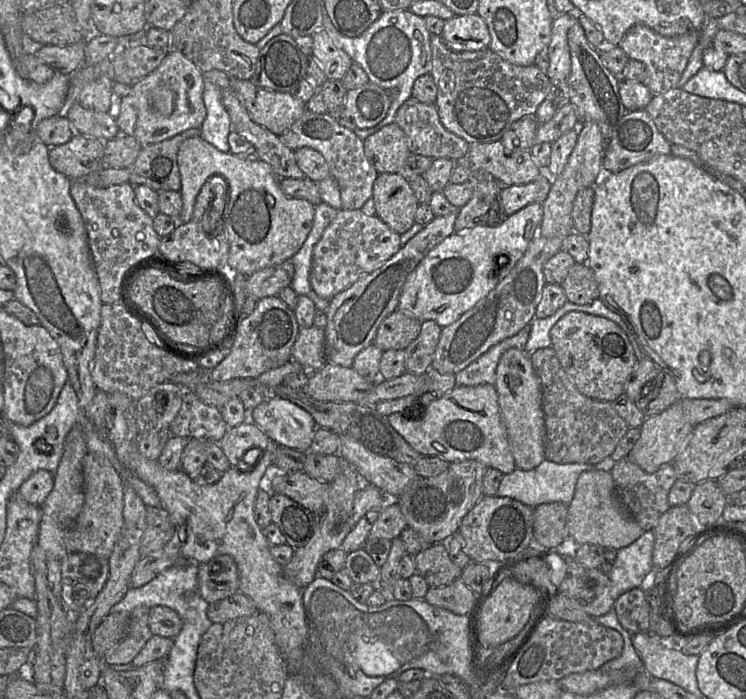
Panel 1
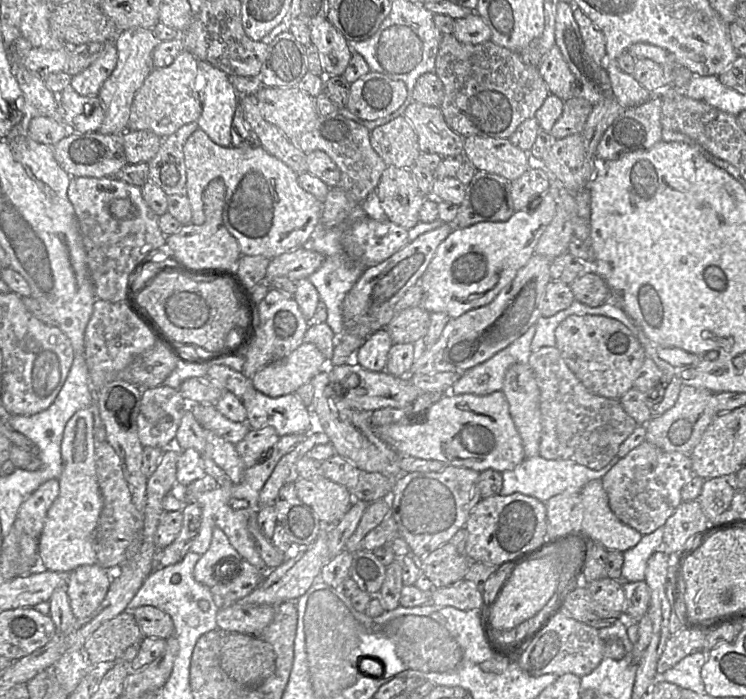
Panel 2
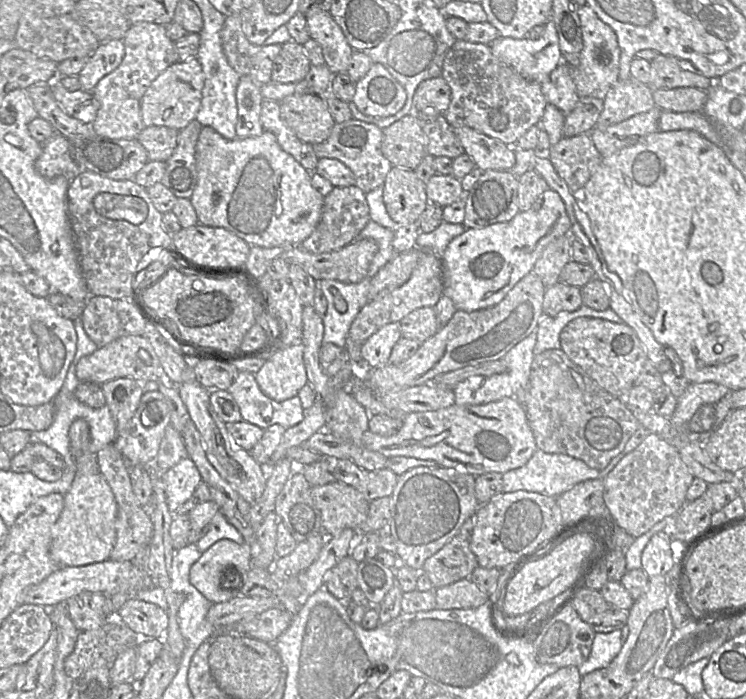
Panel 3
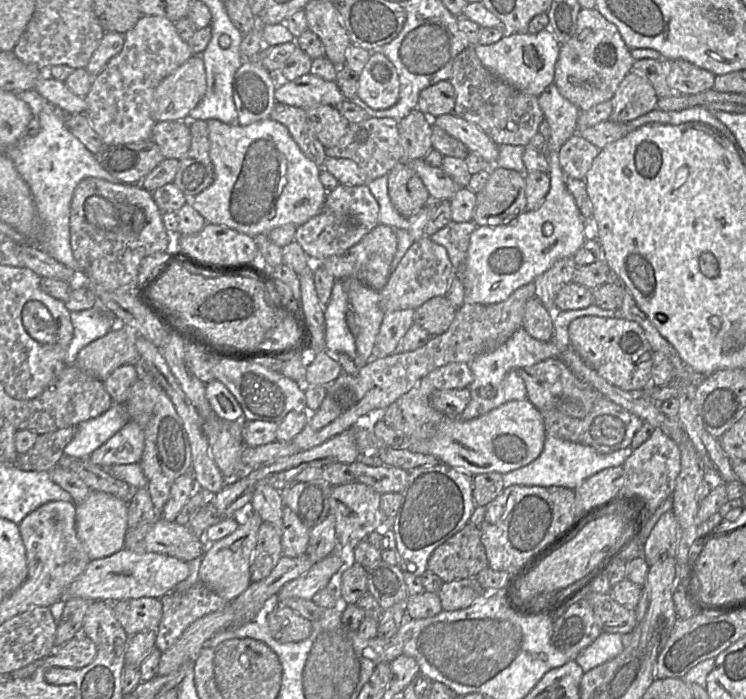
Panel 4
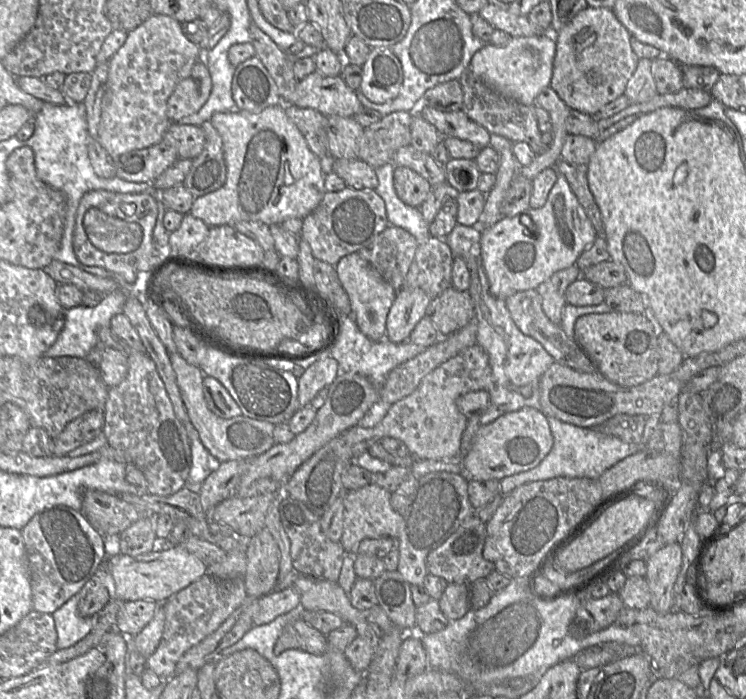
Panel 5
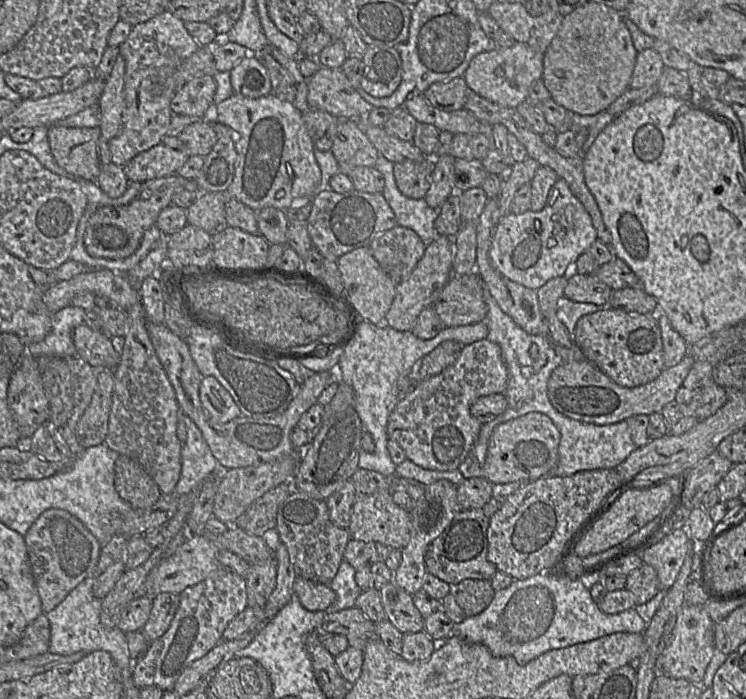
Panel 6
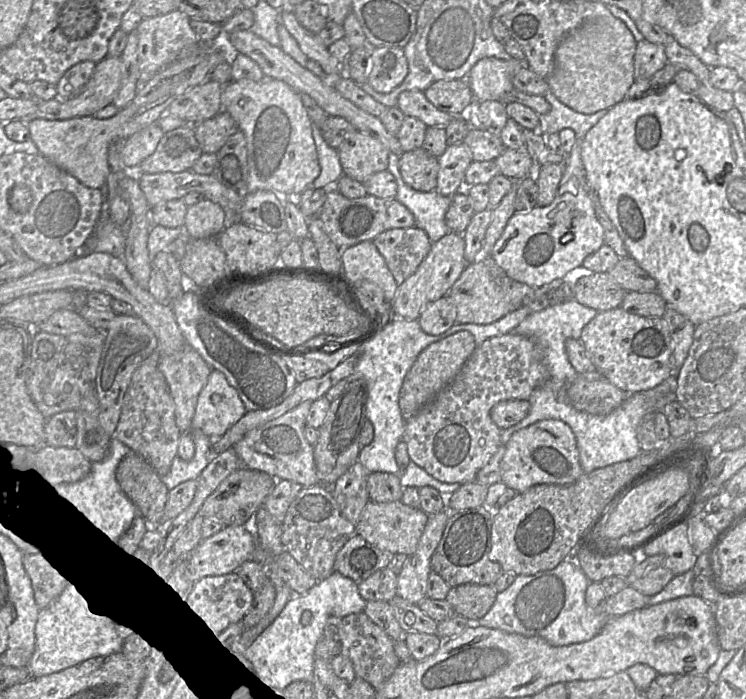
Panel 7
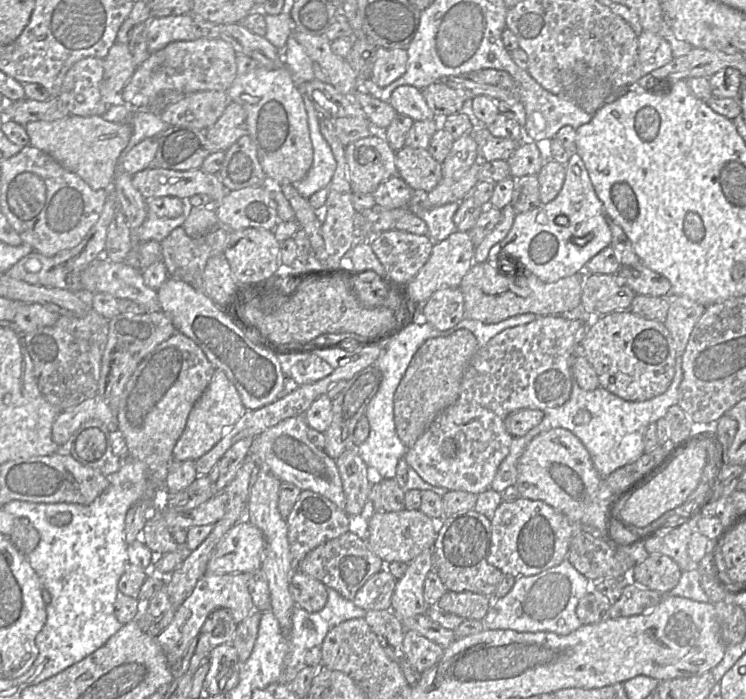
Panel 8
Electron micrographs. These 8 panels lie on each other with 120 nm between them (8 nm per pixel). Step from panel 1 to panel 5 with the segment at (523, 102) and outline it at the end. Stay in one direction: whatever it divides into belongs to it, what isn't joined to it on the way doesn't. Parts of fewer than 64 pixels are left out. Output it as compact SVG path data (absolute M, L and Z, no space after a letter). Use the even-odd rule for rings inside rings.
M469 66L462 72L458 81L463 91L461 110L490 134L503 136L511 142L525 142L536 155L544 153L549 148L541 140L542 132L538 128L534 105L525 105L500 94L476 77Z

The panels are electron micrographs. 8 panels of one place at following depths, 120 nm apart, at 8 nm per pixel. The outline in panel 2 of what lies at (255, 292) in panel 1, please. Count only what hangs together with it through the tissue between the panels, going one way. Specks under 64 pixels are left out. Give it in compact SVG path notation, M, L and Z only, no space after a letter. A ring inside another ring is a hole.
M308 246L283 253L270 260L266 278L286 277L294 282L307 279L323 264L325 257Z

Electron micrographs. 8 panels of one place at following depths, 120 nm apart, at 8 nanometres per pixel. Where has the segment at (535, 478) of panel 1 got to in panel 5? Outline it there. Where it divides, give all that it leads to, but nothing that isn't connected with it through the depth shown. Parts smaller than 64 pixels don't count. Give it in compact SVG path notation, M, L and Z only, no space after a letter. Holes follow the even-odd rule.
M547 416L553 436L553 446L546 457L534 468L507 476L499 481L503 496L509 494L522 484L548 480L556 477L598 479L603 472L627 456L642 449L642 444L632 444L621 439L599 432L594 428L579 427L564 422L554 416Z

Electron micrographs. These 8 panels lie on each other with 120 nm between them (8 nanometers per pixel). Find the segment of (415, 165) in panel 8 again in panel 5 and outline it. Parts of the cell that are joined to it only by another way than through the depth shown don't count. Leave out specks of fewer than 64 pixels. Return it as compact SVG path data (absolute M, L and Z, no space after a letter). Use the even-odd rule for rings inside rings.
M395 166L393 184L399 199L412 207L420 207L432 187L419 173L405 166Z

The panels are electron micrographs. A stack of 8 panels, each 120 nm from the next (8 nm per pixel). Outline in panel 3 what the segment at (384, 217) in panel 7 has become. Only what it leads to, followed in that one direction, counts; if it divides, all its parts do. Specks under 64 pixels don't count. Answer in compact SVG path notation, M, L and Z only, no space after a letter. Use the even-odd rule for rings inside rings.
M356 185L333 187L324 197L324 205L319 223L300 246L314 254L341 249L352 243L370 220L366 193Z

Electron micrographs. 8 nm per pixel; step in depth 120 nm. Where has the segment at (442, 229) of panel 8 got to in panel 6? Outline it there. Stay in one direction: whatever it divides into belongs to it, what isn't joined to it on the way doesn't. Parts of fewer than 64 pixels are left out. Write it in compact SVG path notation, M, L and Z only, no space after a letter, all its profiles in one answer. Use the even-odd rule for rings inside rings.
M379 153L375 167L384 176L382 194L393 210L397 224L414 230L426 245L430 244L440 235L434 226L439 208L430 207L424 198L412 199L404 196L396 185L394 164Z

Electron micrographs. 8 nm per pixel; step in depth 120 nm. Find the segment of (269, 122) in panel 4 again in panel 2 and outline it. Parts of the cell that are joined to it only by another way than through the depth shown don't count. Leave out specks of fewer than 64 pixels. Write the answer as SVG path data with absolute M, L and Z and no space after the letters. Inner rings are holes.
M199 128L187 139L183 153L191 224L204 224L203 193L213 179L220 178L226 188L223 225L236 239L241 255L263 256L271 260L307 245L320 222L322 202L299 185L299 175L284 162L261 145L219 146Z

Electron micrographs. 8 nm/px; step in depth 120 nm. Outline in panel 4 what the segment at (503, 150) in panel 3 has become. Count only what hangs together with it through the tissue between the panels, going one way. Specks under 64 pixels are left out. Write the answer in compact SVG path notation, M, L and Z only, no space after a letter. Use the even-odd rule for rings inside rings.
M453 112L431 119L432 124L461 141L470 152L479 154L488 163L494 165L499 154L499 145L477 125L458 117Z

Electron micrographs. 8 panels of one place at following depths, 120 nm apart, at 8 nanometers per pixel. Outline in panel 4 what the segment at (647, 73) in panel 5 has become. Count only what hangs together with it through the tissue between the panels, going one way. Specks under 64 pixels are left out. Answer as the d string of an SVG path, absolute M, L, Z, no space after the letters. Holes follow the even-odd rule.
M630 72L619 85L611 102L610 121L628 123L658 106L659 97L650 82L635 72Z

